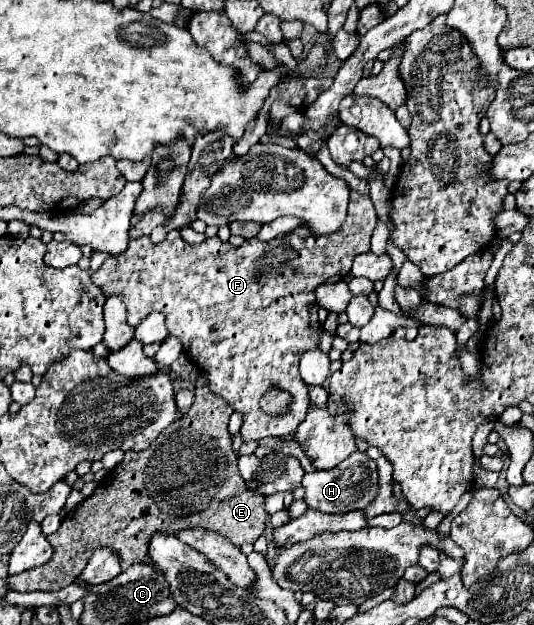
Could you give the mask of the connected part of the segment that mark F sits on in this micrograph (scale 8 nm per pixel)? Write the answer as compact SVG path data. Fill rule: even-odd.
M351 191L347 221L337 233L333 233L333 237L313 237L313 233L309 233L309 237L301 237L301 227L297 227L293 233L271 241L249 239L241 247L233 247L231 243L223 243L219 237L205 239L199 245L189 245L179 237L177 231L169 231L165 241L161 241L159 245L153 245L149 237L129 241L125 253L109 257L101 265L101 269L93 273L93 283L99 285L107 297L121 295L125 299L127 323L131 327L137 327L141 319L145 319L153 311L165 315L169 335L181 339L185 353L209 379L211 391L227 399L233 409L243 415L243 441L257 441L269 435L289 435L305 419L305 413L309 409L309 391L299 375L299 359L305 351L319 347L323 333L323 327L311 329L309 319L309 309L315 301L315 289L321 283L335 283L347 277L353 257L369 251L375 223L377 215L369 195ZM273 387L287 391L293 397L295 415L273 417L261 411L259 401Z

